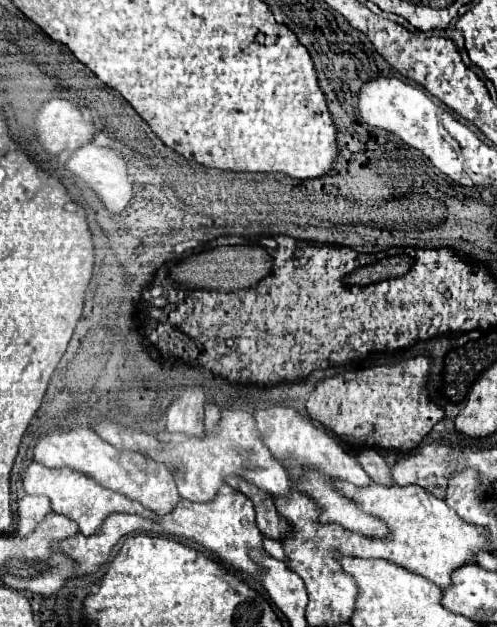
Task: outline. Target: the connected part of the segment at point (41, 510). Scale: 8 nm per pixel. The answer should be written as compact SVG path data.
M23 497L23 499L19 499L17 503L19 503L19 507L17 509L21 509L19 511L19 523L31 523L33 527L43 519L43 515L47 513L47 511L51 511L51 507L49 507L49 499L45 497L45 501L47 503L43 503L43 497Z

